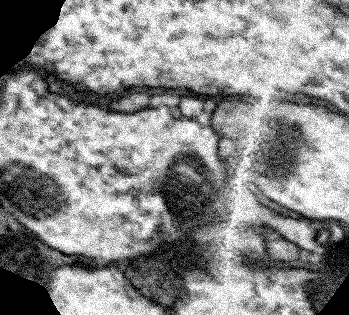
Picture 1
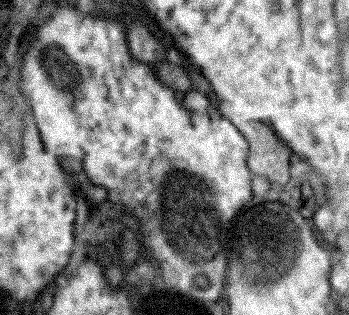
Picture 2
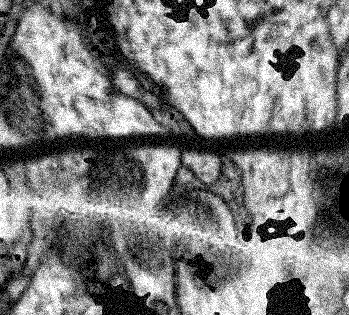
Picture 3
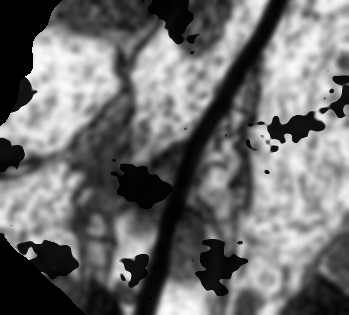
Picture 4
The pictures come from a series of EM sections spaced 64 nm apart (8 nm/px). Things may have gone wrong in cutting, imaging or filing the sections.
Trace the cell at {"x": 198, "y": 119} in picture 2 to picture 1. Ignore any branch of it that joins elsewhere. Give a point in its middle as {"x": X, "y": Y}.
{"x": 231, "y": 119}

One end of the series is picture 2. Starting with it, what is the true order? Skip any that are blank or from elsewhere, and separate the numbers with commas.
2, 3, 4, 1

